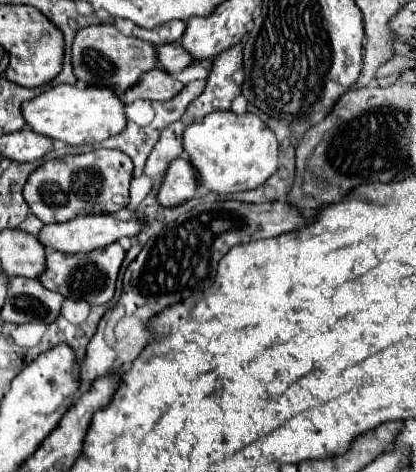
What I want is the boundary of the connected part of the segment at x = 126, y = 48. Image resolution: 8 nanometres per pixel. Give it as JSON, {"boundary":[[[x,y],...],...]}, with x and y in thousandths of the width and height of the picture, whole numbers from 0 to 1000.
{"boundary":[[[233,51],[190,64],[171,102],[171,127],[175,157],[185,161],[190,178],[257,182],[272,186],[286,203],[296,203],[296,195],[315,186],[344,153],[377,140],[377,102],[368,89],[291,72],[276,51]]]}

